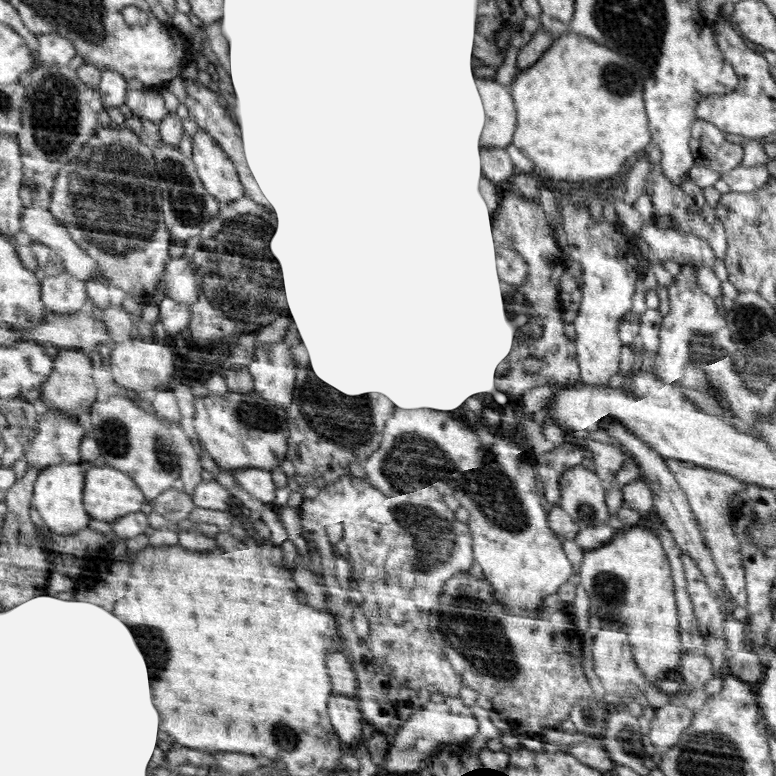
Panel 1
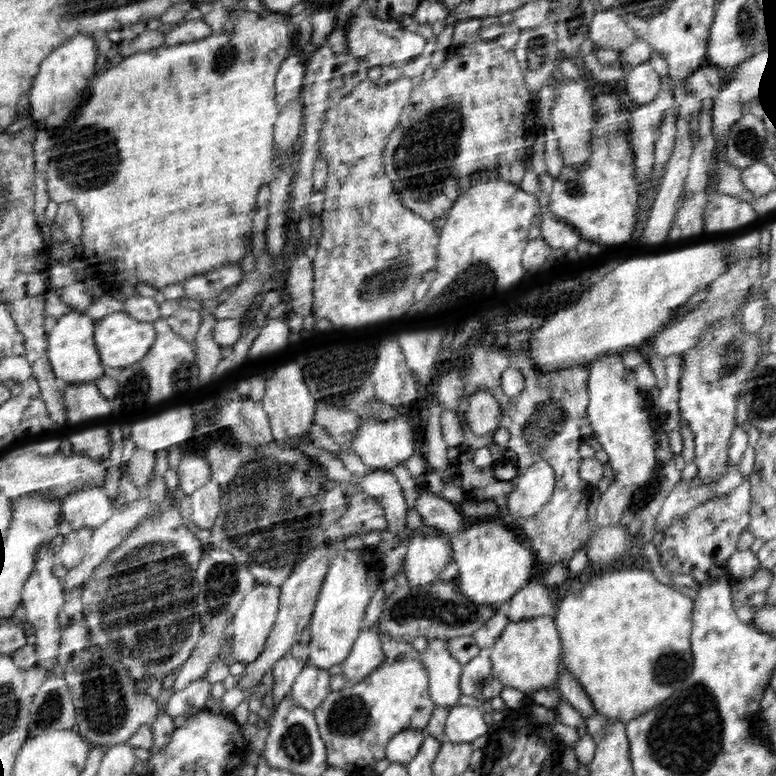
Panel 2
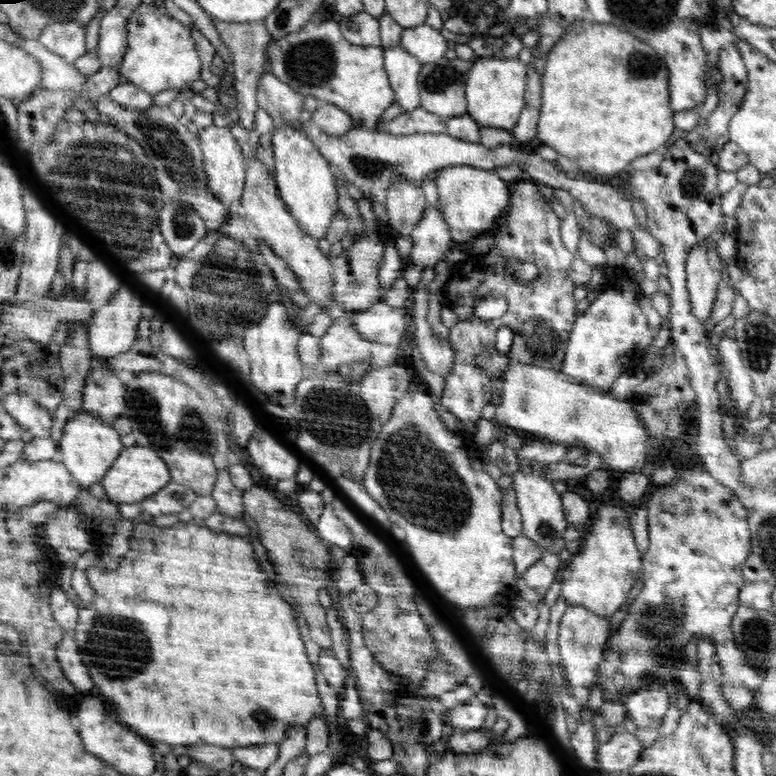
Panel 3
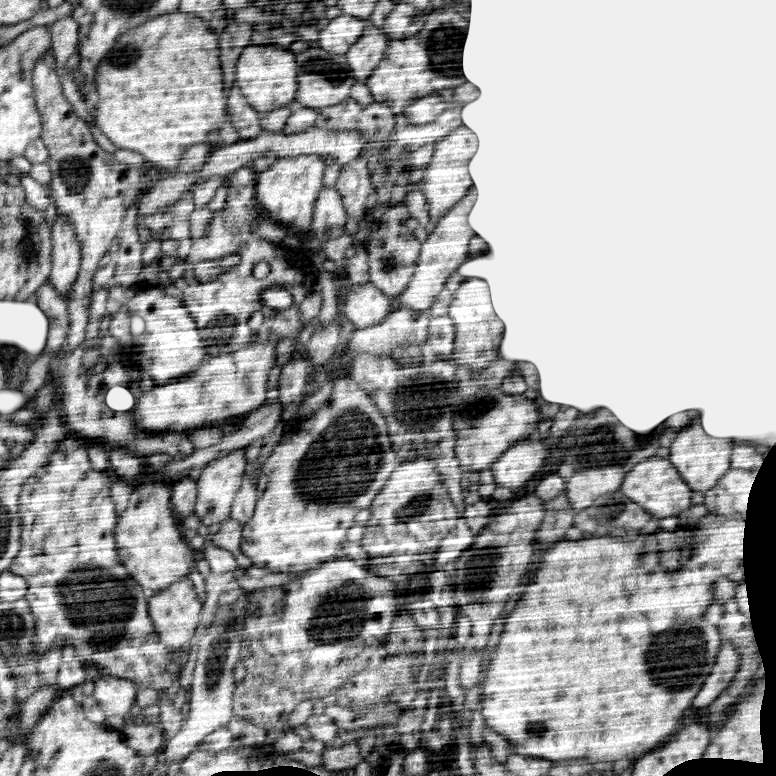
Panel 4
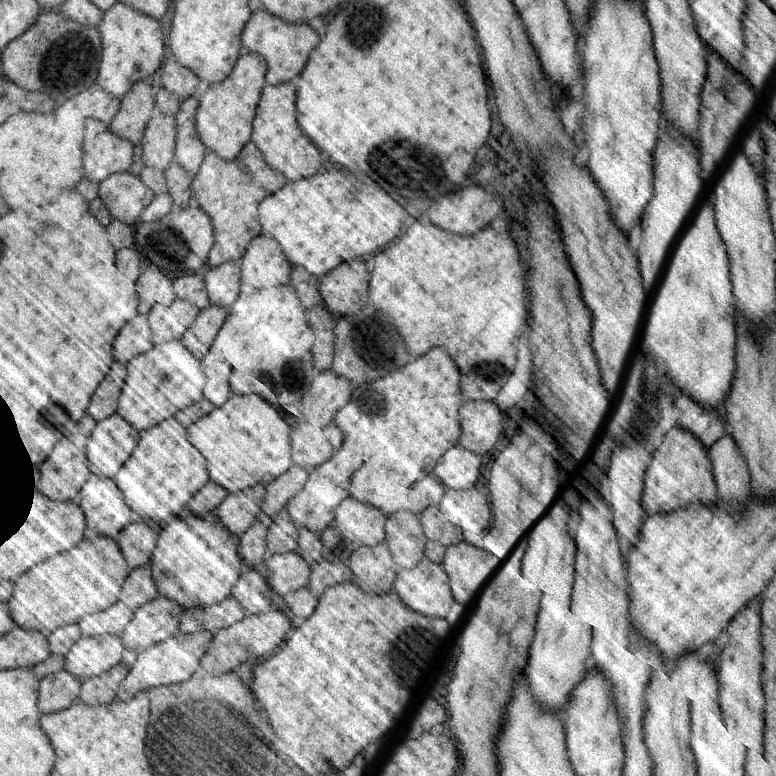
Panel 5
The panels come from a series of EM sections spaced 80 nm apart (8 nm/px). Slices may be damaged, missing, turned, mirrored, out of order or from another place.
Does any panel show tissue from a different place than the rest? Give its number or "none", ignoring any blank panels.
5

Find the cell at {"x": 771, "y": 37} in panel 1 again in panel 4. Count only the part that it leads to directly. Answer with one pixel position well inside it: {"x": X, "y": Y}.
{"x": 17, "y": 1}

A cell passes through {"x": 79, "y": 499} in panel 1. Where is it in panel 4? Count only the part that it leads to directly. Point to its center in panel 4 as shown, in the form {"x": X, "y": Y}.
{"x": 701, "y": 454}

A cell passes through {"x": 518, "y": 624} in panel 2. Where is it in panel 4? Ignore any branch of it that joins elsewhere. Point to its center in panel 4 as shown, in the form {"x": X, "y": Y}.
{"x": 266, "y": 77}

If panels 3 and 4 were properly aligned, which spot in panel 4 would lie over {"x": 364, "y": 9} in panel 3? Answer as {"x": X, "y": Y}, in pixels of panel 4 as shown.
{"x": 402, "y": 1}

